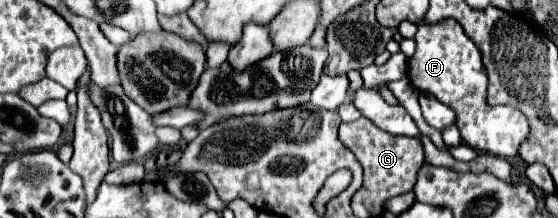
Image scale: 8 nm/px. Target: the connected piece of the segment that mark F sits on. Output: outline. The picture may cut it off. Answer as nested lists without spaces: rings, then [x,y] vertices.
[[[450,18],[436,24],[420,24],[416,32],[416,54],[408,60],[408,78],[418,92],[432,94],[456,112],[456,126],[462,140],[494,156],[516,156],[522,140],[530,134],[528,120],[514,106],[488,106],[488,76],[476,44],[462,32],[462,26]]]

